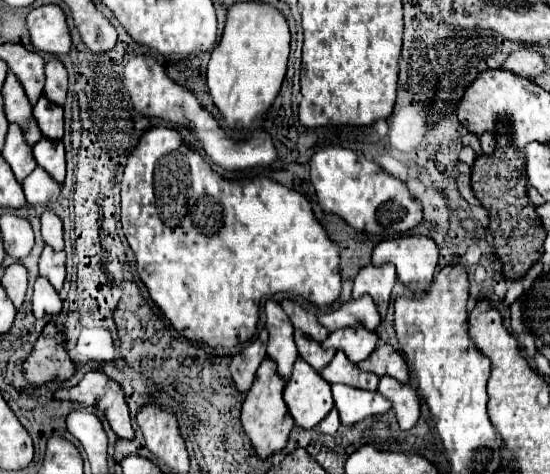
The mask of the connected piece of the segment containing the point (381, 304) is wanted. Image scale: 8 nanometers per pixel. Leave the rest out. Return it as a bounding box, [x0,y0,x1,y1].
[353,265,395,317]

